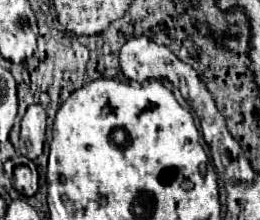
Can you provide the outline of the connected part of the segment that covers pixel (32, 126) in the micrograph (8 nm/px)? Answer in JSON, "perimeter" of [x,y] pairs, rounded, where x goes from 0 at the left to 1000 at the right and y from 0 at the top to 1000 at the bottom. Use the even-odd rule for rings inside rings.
{"perimeter":[[[112,477],[77,568],[73,686],[104,723],[165,695],[177,632],[181,514],[158,477]]]}

